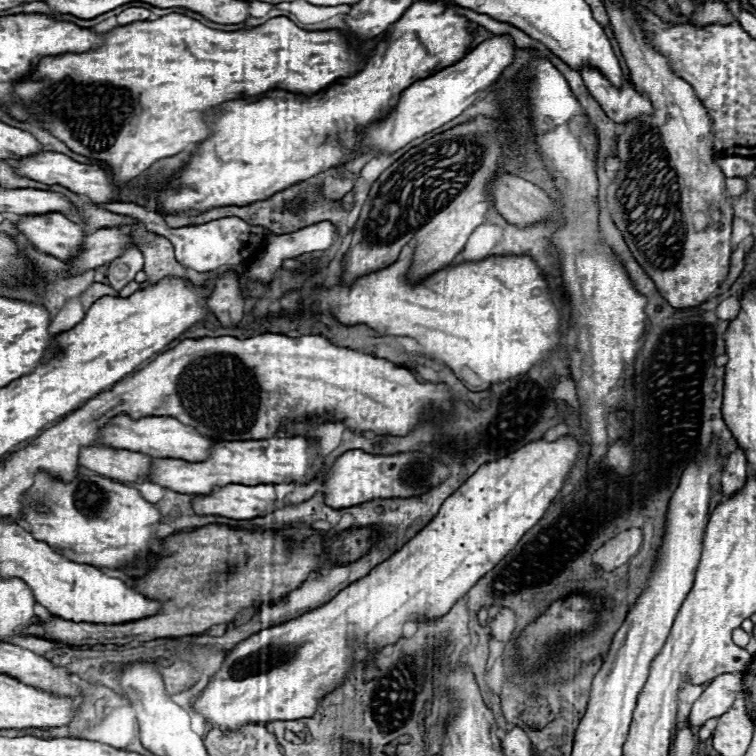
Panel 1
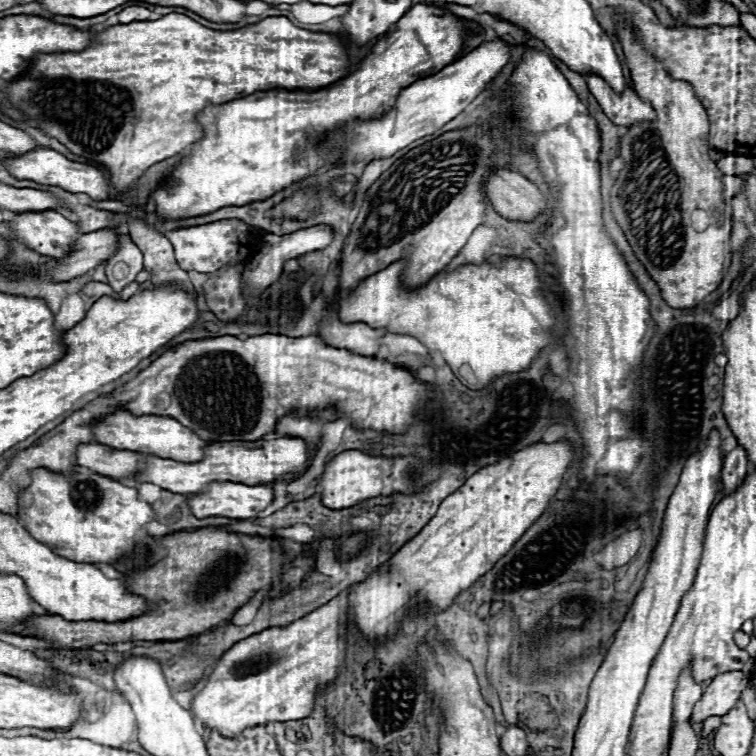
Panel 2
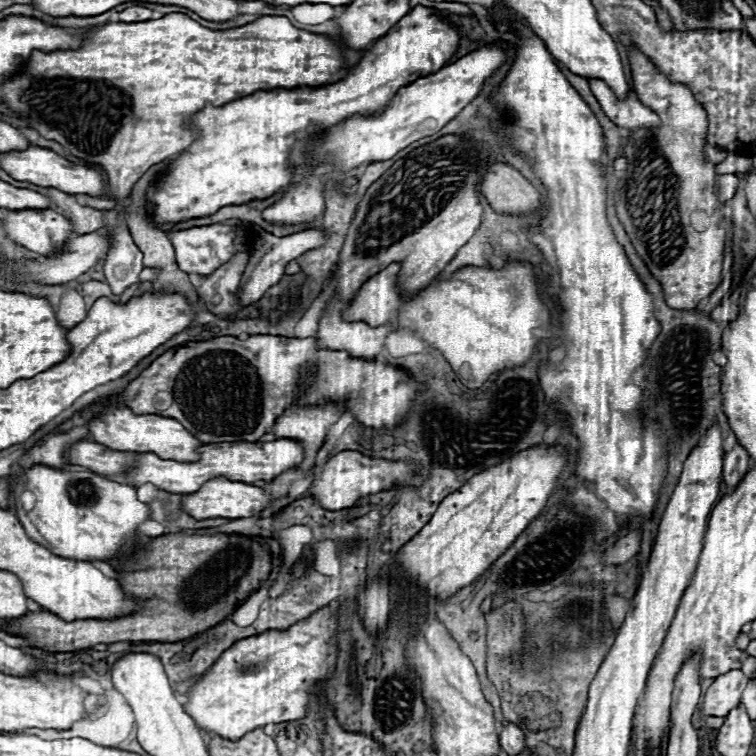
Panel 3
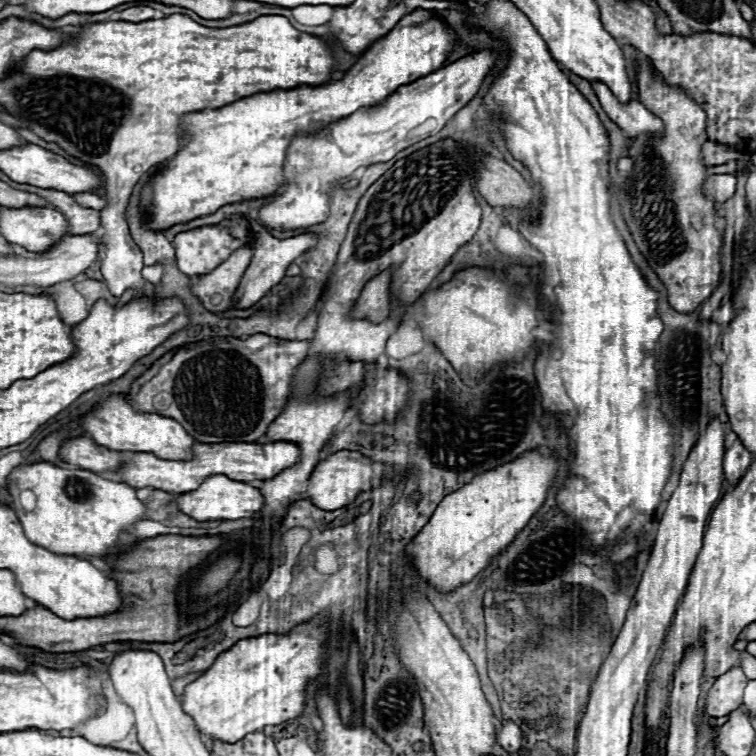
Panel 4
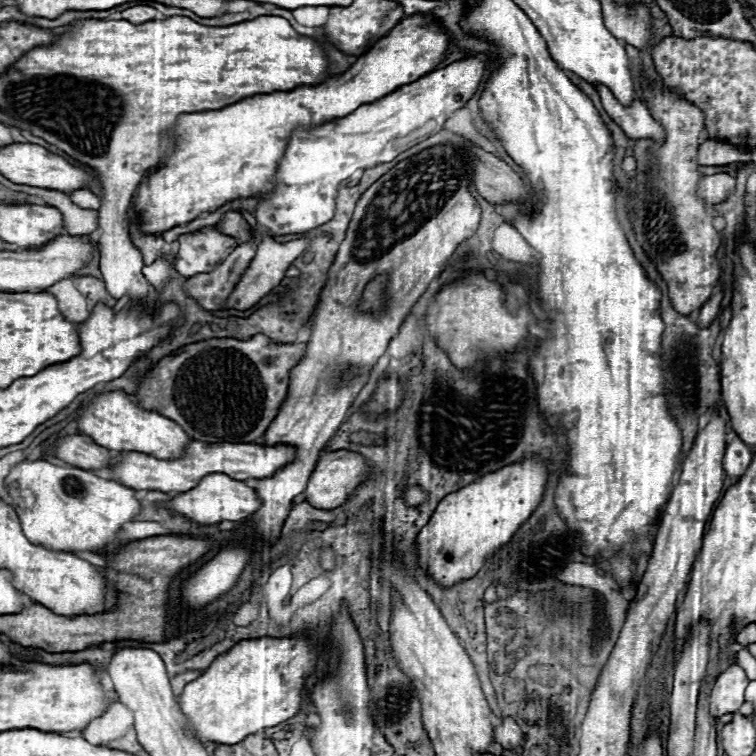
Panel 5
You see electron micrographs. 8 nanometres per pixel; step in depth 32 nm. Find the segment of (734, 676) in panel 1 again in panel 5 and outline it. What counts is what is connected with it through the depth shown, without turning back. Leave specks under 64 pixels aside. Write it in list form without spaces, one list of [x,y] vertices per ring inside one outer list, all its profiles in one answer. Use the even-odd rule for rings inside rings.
[[[730,664],[716,680],[710,690],[710,712],[712,716],[724,716],[728,712],[738,712],[744,704],[744,690],[748,686],[746,672],[738,664]]]

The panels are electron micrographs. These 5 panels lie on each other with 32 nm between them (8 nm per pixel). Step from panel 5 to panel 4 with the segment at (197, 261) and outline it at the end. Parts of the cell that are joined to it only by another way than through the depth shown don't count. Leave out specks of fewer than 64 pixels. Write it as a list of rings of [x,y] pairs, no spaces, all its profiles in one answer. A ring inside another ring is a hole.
[[[202,226],[190,232],[182,232],[174,238],[176,264],[186,276],[208,274],[220,266],[242,242],[226,232],[224,226]]]

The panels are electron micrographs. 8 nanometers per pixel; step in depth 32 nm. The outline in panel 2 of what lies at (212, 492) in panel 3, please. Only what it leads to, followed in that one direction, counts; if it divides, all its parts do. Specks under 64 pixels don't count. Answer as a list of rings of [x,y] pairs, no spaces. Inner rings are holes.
[[[212,482],[196,496],[188,496],[188,508],[196,518],[256,518],[274,500],[274,492],[268,486],[228,484]]]

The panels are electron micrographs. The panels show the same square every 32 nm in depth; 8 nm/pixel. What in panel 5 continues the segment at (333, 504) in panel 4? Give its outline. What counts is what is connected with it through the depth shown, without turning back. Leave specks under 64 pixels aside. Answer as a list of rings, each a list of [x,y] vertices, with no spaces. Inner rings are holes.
[[[338,450],[338,452],[324,452],[314,468],[314,472],[310,474],[308,486],[306,486],[306,502],[310,502],[314,508],[322,508],[322,510],[332,510],[338,508],[340,504],[344,504],[348,500],[348,496],[354,492],[354,488],[358,484],[362,484],[370,474],[370,466],[366,464],[366,460],[356,454],[356,452],[348,452],[348,450]]]

